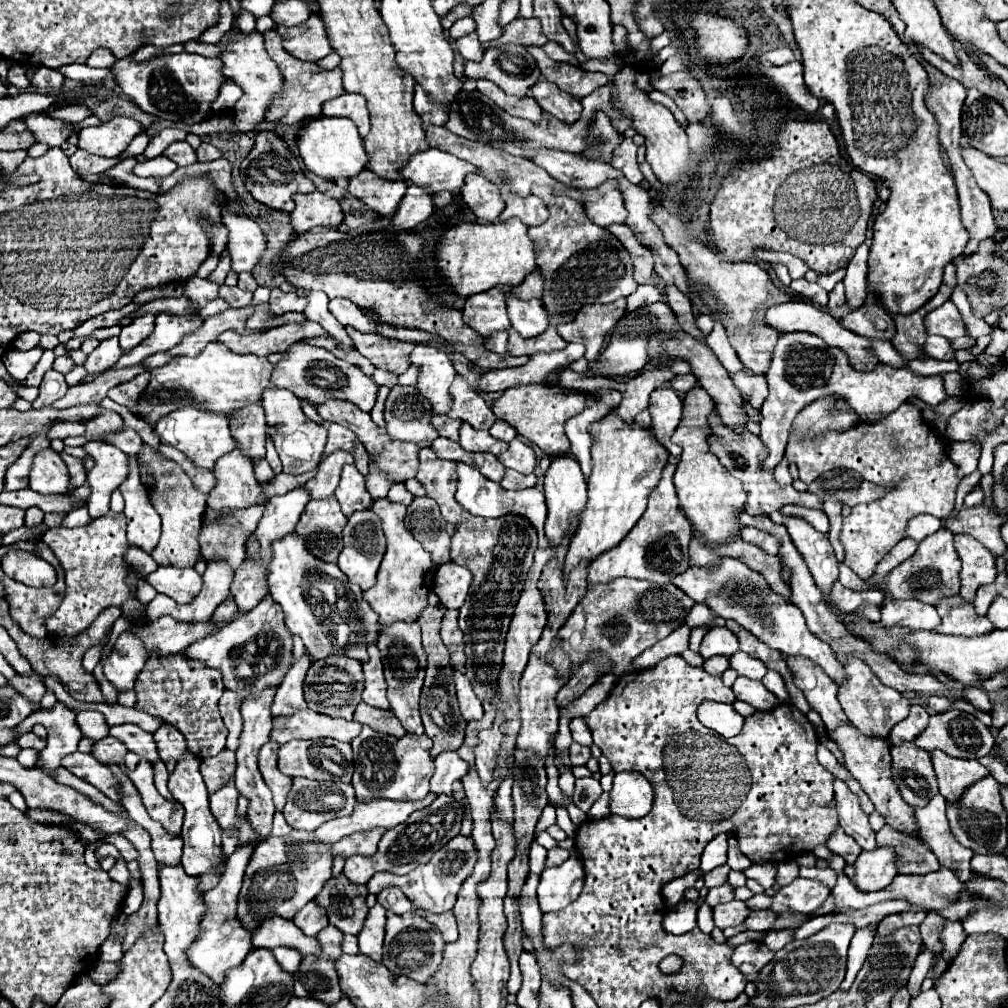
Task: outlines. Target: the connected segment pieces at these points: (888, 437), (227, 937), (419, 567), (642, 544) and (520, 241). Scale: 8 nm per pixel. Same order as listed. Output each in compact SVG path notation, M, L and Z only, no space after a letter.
M903 403L875 423L857 423L843 431L831 429L807 439L799 439L795 431L791 431L785 457L789 463L797 465L799 479L807 485L825 471L839 467L853 469L875 485L891 485L881 499L853 507L851 515L843 519L843 529L839 535L845 549L843 563L861 579L869 579L877 561L901 541L905 523L913 515L929 513L937 515L939 519L947 519L951 515L961 477L947 455L947 447L947 441L923 420L921 411Z
M255 837L251 843L245 843L245 845L239 845L235 849L233 855L227 857L225 861L225 871L221 873L221 879L217 883L217 887L213 887L211 891L207 891L203 895L203 901L205 901L205 907L207 907L207 913L199 925L199 933L197 933L197 939L191 943L189 951L187 951L187 959L189 959L189 965L199 969L201 973L209 975L217 985L223 983L223 977L229 969L237 967L243 963L243 959L249 955L251 951L251 933L245 931L241 927L241 923L237 921L237 895L239 895L239 889L241 889L241 881L243 881L243 873L245 873L245 867L251 859L251 853L257 845L259 837Z
M379 499L371 507L379 519L381 519L383 533L387 539L387 551L383 557L383 563L379 567L377 583L363 591L363 599L371 605L371 609L379 615L379 621L383 625L391 625L395 621L415 621L421 609L427 605L427 595L433 591L433 575L437 573L437 563L433 563L429 551L423 549L423 545L413 539L413 535L405 529L403 517L405 507L397 503L389 503L387 499Z
M669 461L661 473L659 483L649 495L649 505L643 517L637 521L633 531L605 555L599 555L589 565L589 583L609 583L617 577L633 577L645 579L651 583L671 583L677 575L685 573L689 567L689 539L691 539L691 525L683 511L677 505L677 495L673 487L673 473L677 463Z
M519 219L501 223L459 223L449 229L437 247L437 265L441 275L453 285L459 295L475 295L497 285L517 287L525 275L537 271L535 245L529 239L529 227Z

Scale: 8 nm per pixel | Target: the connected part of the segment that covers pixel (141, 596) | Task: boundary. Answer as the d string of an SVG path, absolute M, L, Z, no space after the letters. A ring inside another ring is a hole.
M139 580L137 583L137 596L141 603L147 605L155 598L158 593L155 589L146 581Z

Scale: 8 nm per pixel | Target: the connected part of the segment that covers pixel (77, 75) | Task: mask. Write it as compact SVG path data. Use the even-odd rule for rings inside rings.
M65 65L59 67L61 75L67 79L87 83L87 81L103 81L107 75L111 75L111 69L91 69L89 65Z

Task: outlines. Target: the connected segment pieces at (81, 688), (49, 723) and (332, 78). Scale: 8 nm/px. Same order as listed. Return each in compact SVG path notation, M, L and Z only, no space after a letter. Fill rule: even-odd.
M109 607L109 609L105 609L105 611L99 615L99 619L97 619L91 627L87 627L81 635L77 635L77 637L63 637L63 639L59 639L59 643L53 643L51 637L47 637L47 639L33 639L33 637L25 635L25 633L23 633L21 629L17 629L17 627L15 627L15 629L9 629L9 635L11 635L13 641L17 643L19 653L31 663L31 667L33 667L35 673L59 677L59 681L63 681L65 685L71 687L71 695L75 695L75 699L81 699L81 701L87 701L87 703L101 703L101 701L105 701L103 695L101 695L101 689L99 689L99 685L95 683L95 677L93 677L91 673L85 673L85 671L83 671L83 667L81 667L81 657L83 657L83 653L85 653L89 647L99 645L101 641L107 639L113 623L115 623L119 617L121 617L121 611L119 611L117 607Z
M57 703L51 711L35 711L23 723L45 725L49 737L47 747L41 751L41 773L53 777L53 773L61 767L61 759L77 751L77 743L81 739L81 731L75 723L75 711Z
M267 31L263 37L265 37L265 49L269 51L271 59L281 67L281 73L285 77L283 95L277 95L277 99L273 99L273 103L265 115L267 121L275 121L275 123L279 121L279 123L293 125L293 123L299 123L305 119L315 119L321 115L321 103L345 93L345 87L341 81L341 67L325 71L317 63L293 59L293 55L289 55L285 51L285 47L281 43L281 35L277 31Z

